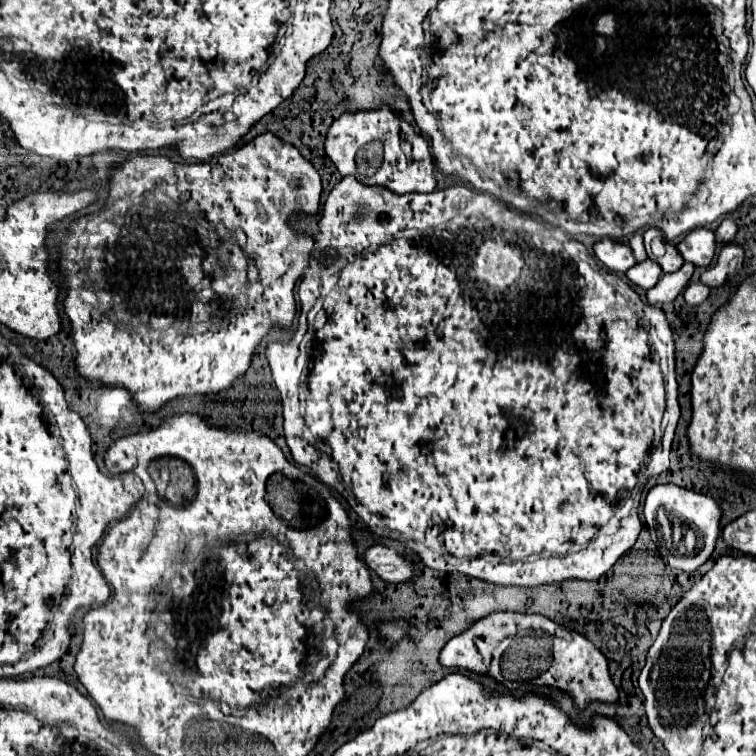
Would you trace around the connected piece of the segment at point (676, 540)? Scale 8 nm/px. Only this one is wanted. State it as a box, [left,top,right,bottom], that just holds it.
[644,484,722,572]

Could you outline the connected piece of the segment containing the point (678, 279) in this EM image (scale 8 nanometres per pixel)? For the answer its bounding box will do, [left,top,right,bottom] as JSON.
[648,262,696,306]

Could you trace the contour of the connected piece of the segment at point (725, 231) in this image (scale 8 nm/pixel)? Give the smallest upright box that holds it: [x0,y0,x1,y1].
[716,218,738,242]

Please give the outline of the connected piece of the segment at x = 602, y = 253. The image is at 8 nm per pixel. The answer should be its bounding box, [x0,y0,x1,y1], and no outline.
[594,238,636,274]

